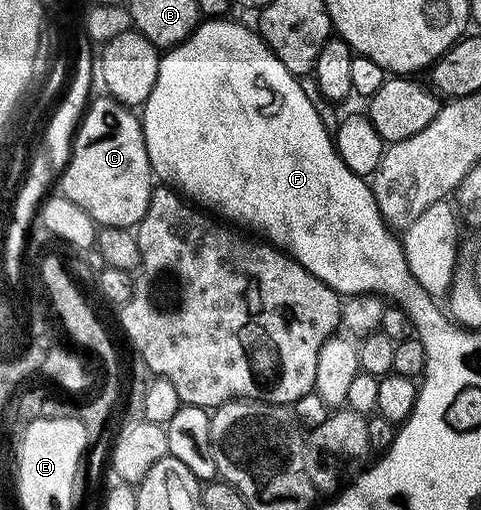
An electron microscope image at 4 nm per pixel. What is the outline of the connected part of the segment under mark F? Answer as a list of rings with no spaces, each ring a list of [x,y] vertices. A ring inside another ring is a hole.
[[[228,17],[209,18],[207,21],[201,22],[183,43],[163,52],[158,69],[158,81],[154,81],[154,89],[142,108],[144,140],[153,176],[165,184],[175,184],[193,204],[204,209],[213,207],[218,214],[225,215],[226,218],[233,219],[236,223],[245,223],[246,226],[261,231],[265,235],[261,236],[269,244],[275,245],[285,253],[290,252],[292,258],[297,259],[311,275],[318,277],[318,281],[322,281],[337,295],[349,297],[375,292],[385,300],[391,301],[412,320],[412,326],[420,339],[422,348],[422,367],[432,367],[432,335],[440,335],[440,327],[454,327],[453,320],[440,307],[436,307],[437,300],[433,296],[427,295],[422,289],[422,285],[418,285],[418,281],[414,281],[414,277],[408,274],[404,244],[394,234],[393,228],[385,223],[376,204],[376,198],[372,195],[369,180],[363,175],[355,175],[350,169],[346,169],[342,157],[338,157],[329,128],[328,131],[324,128],[324,123],[320,120],[315,105],[308,100],[307,93],[300,88],[301,80],[297,76],[291,75],[286,69],[286,65],[282,65],[282,61],[278,61],[278,57],[274,57],[274,53],[253,28],[251,31],[250,28],[243,27],[240,23],[231,23],[230,20],[231,18]],[[426,319],[440,319],[440,327],[424,329]]]

